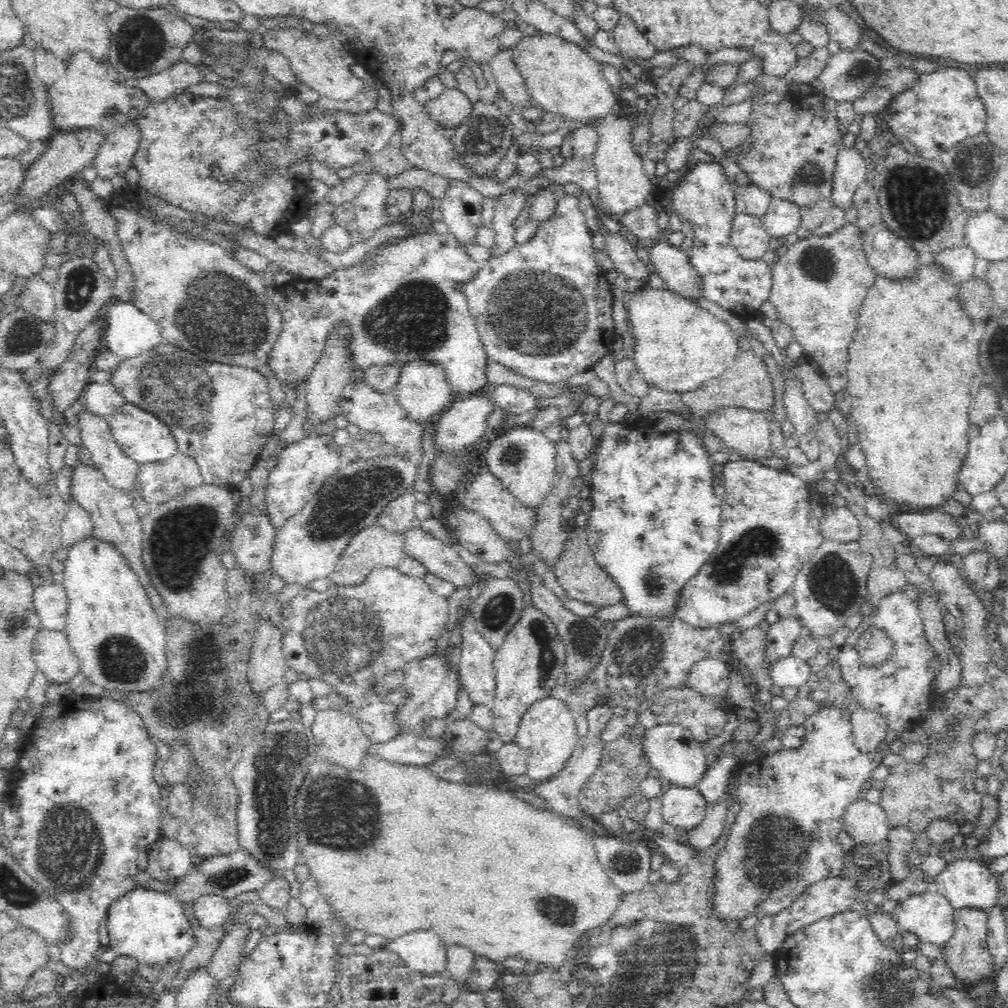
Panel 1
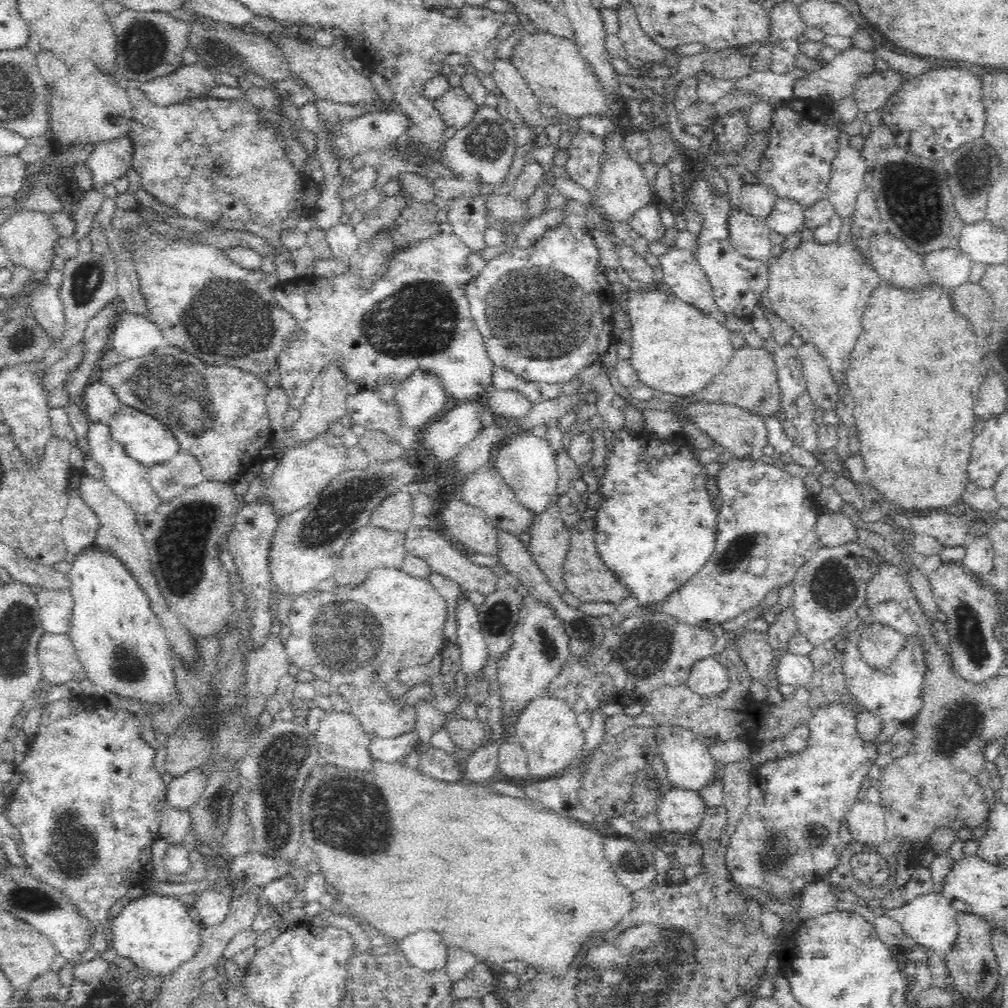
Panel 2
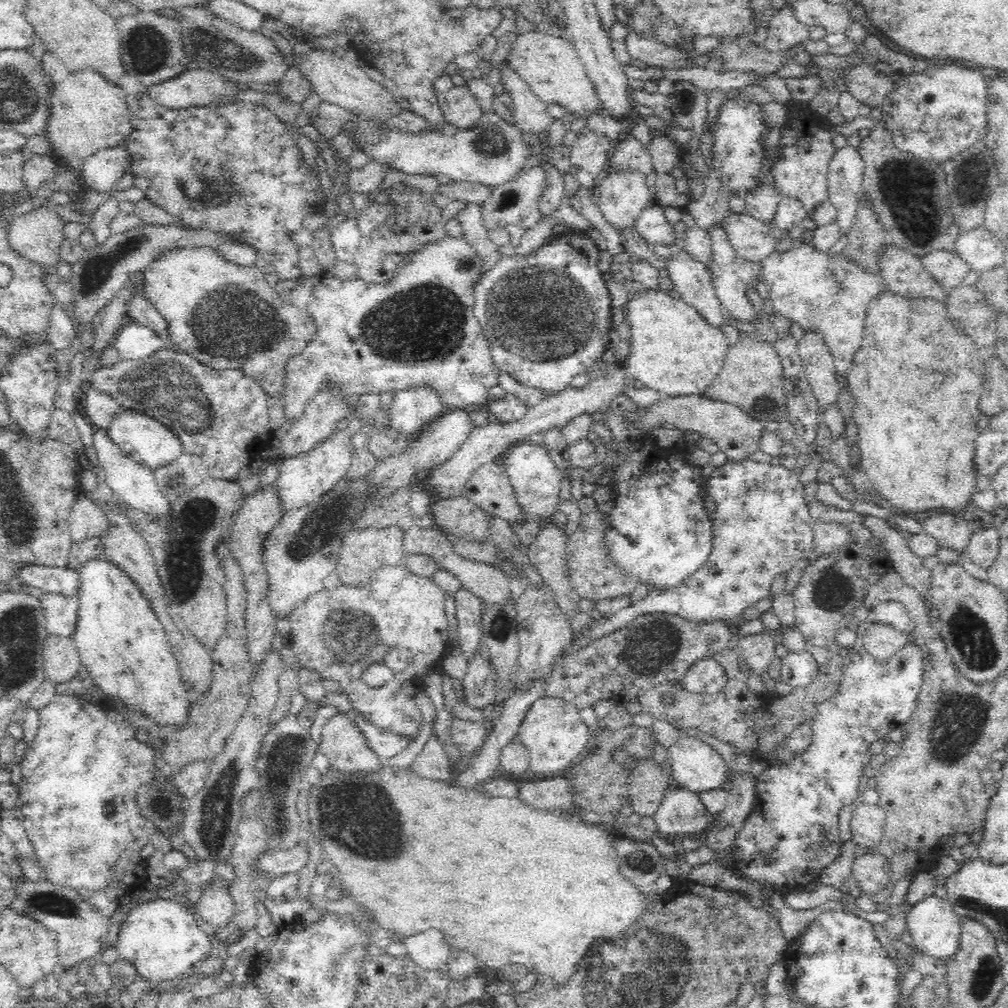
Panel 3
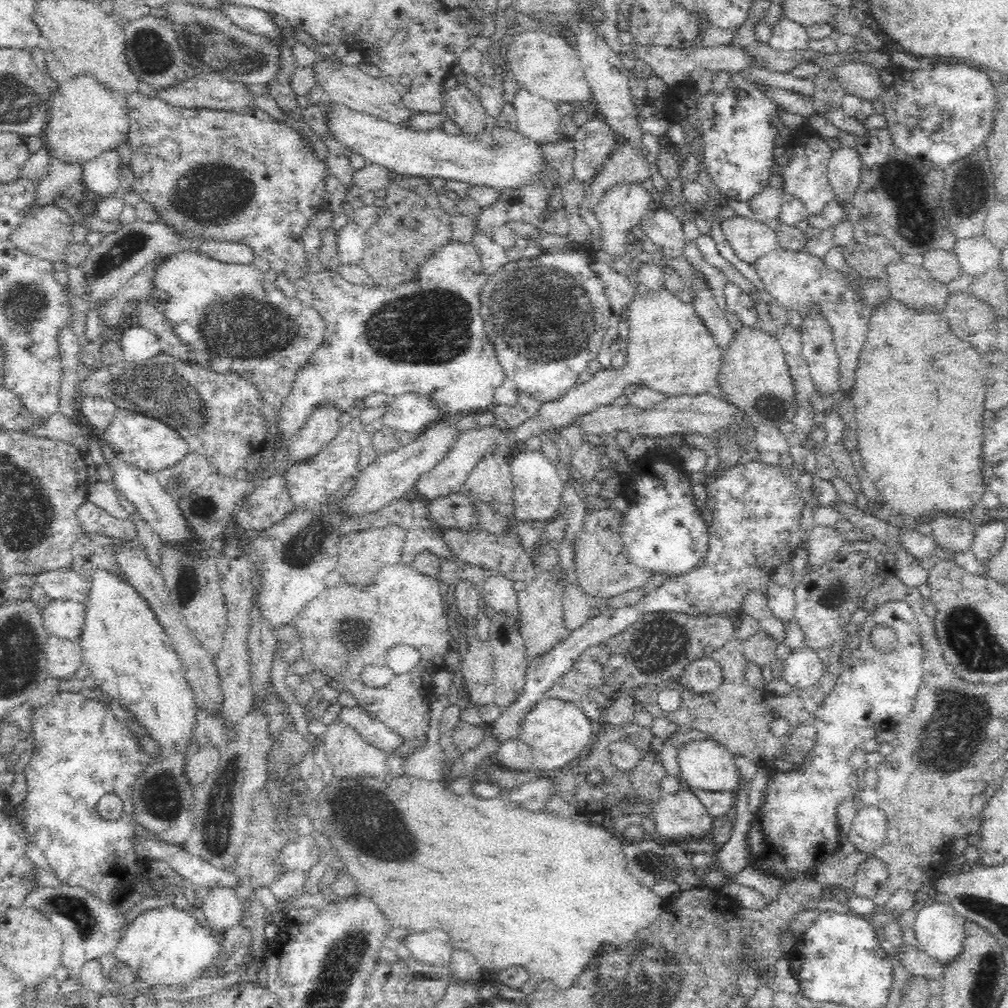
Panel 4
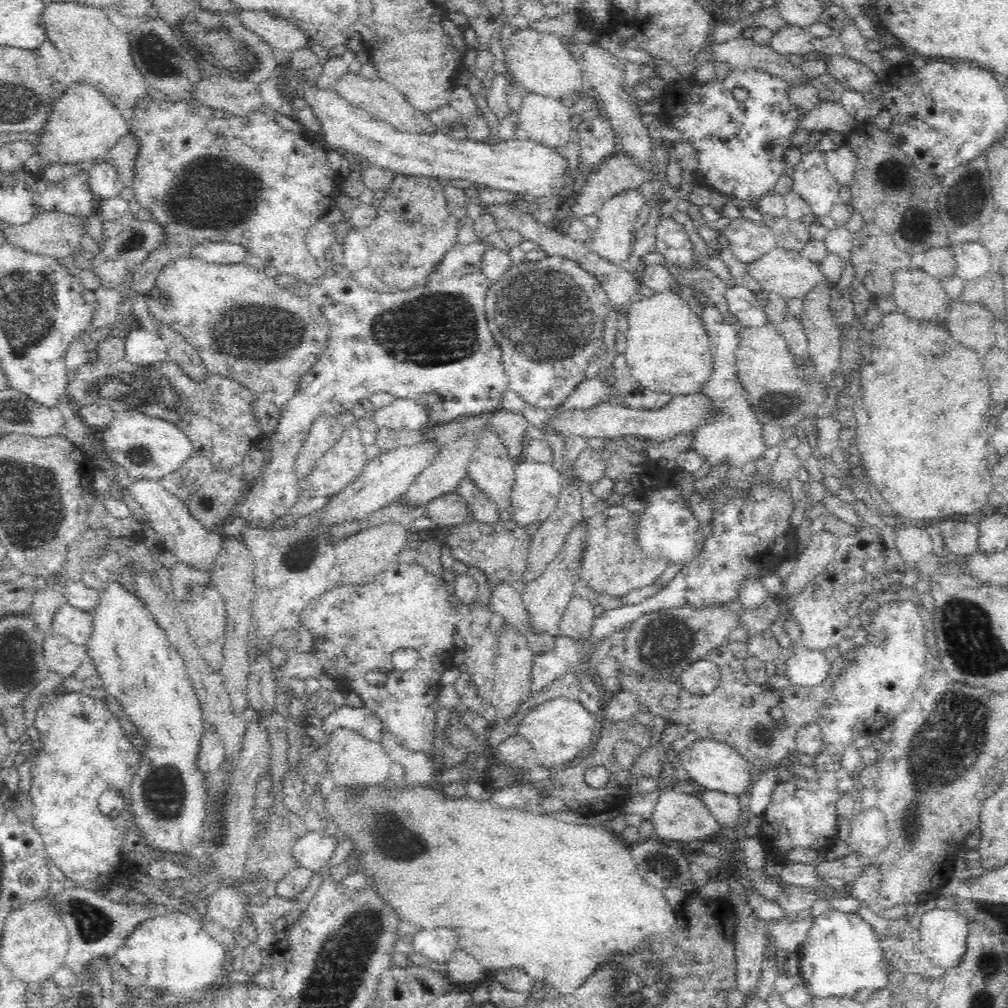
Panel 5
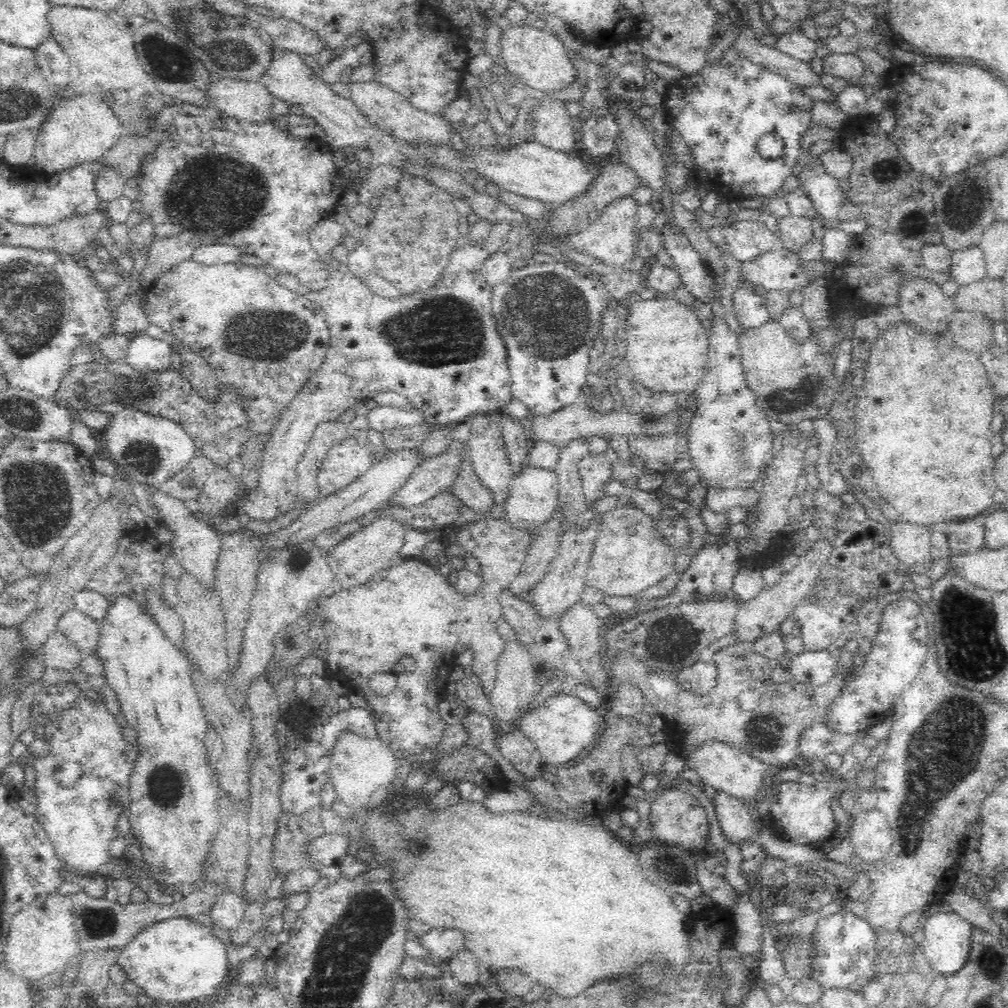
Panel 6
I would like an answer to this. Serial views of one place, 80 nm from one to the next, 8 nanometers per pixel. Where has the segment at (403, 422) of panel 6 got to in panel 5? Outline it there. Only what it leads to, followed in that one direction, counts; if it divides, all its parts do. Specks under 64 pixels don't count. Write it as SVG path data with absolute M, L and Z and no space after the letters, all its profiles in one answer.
M397 398L392 404L376 409L371 420L378 428L420 430L431 425L427 410L410 399Z

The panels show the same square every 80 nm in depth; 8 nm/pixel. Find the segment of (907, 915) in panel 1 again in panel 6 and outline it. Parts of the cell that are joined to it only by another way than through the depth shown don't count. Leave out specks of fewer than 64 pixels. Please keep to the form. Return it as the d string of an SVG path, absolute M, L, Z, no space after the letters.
M952 910L931 911L923 921L924 938L920 945L926 952L926 958L931 965L931 970L935 971L935 976L946 977L962 970L969 961L970 950L972 950L972 930L975 926Z

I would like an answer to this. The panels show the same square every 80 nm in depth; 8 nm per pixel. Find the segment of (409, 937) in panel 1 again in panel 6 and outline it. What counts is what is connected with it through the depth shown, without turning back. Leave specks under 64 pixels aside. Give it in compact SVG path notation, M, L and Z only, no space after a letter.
M442 928L442 932L428 932L428 934L424 934L422 938L419 937L420 942L424 948L428 948L433 957L437 957L442 960L444 963L451 959L457 952L462 950L467 950L466 946L466 936L464 936L464 932L462 930L452 930L452 928Z

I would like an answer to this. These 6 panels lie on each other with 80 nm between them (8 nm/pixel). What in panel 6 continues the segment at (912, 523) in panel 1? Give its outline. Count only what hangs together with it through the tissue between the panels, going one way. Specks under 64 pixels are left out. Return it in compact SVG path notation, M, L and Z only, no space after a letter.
M950 522L946 537L950 553L966 553L986 545L986 529L982 522Z

